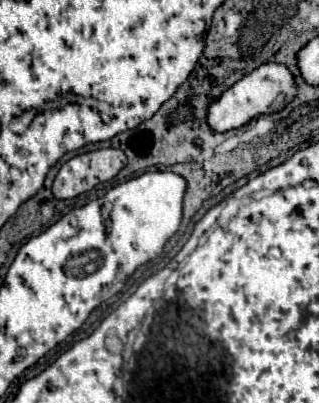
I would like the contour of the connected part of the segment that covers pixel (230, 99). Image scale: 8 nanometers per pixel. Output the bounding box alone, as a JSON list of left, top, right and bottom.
[207,63,297,133]

